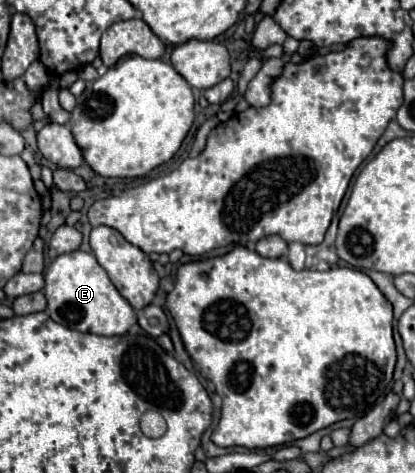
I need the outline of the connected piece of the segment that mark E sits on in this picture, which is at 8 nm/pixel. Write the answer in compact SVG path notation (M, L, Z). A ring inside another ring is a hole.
M73 251L59 255L45 271L45 289L47 297L47 313L53 321L83 333L97 333L97 335L125 335L131 325L137 323L135 309L129 305L127 299L111 283L105 269L97 263L93 253Z

